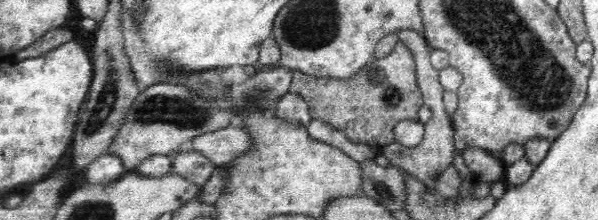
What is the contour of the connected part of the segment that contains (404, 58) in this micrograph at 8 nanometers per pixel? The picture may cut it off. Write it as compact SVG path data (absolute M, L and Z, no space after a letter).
M399 41L393 47L393 50L391 50L391 52L387 56L379 59L373 58L371 62L369 62L355 77L349 78L347 80L333 78L318 79L314 76L307 76L304 72L293 72L292 83L290 84L290 94L296 94L296 96L299 96L303 104L303 108L307 109L307 111L310 113L311 118L320 118L321 120L323 120L323 122L330 124L332 128L343 131L351 142L368 144L370 147L375 145L381 145L382 147L384 147L395 141L394 126L402 120L419 121L417 111L419 110L419 107L423 106L424 104L420 93L420 88L416 83L415 57L413 57L411 49L407 48L407 46L405 46L405 44L403 44L401 41Z

